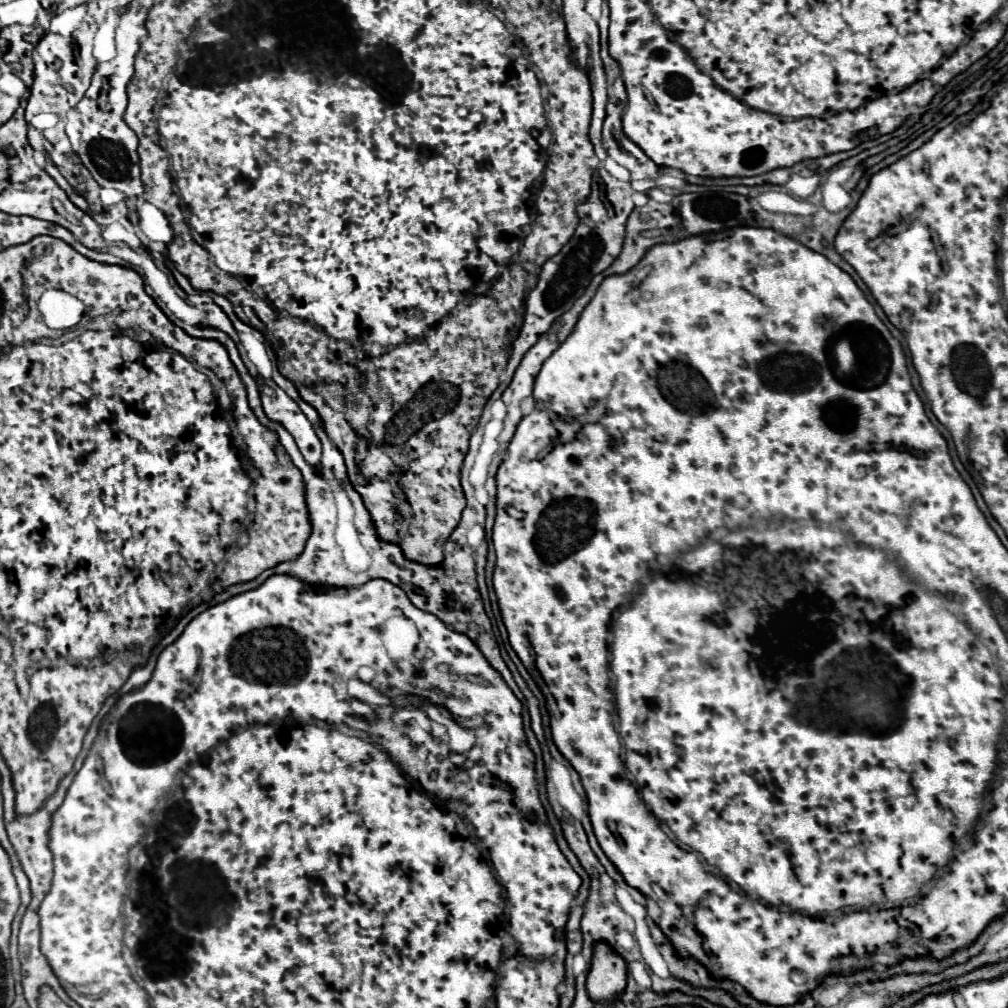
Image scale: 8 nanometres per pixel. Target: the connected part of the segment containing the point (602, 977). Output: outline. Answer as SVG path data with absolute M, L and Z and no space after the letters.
M594 942L586 988L592 1000L610 1000L626 988L626 960L606 942Z

